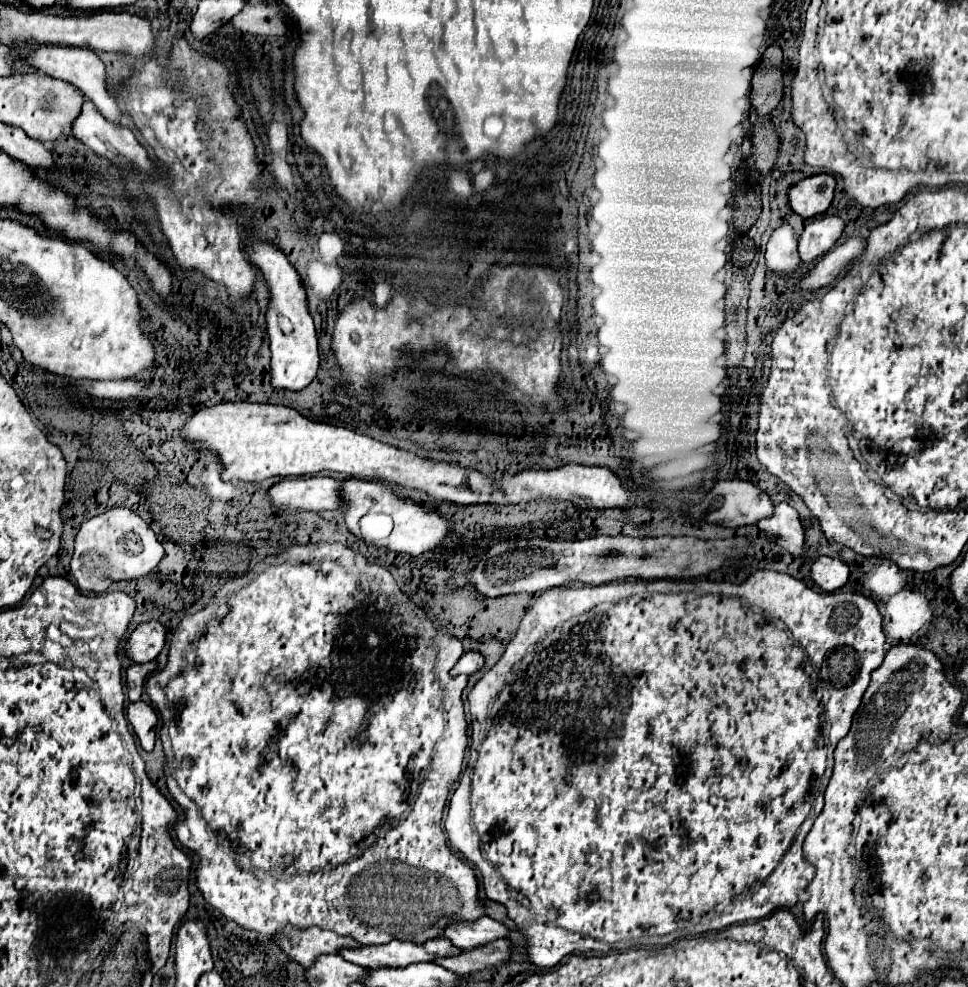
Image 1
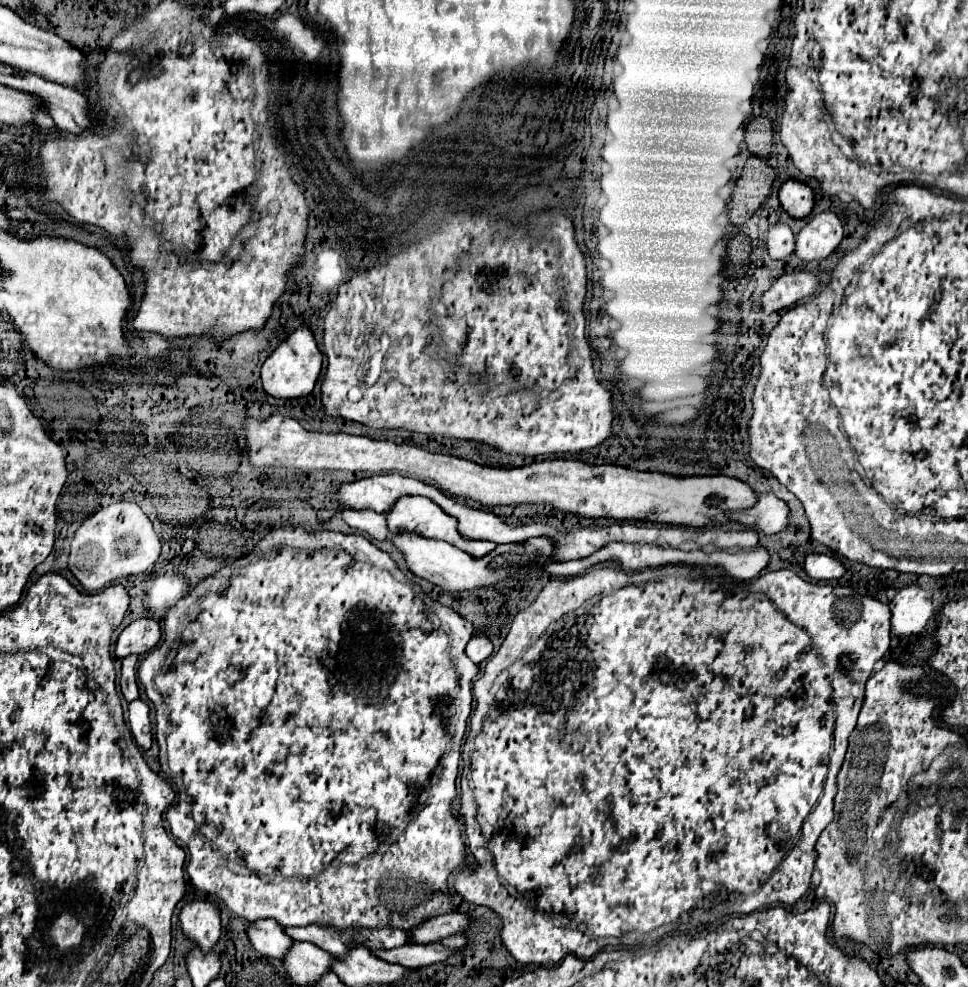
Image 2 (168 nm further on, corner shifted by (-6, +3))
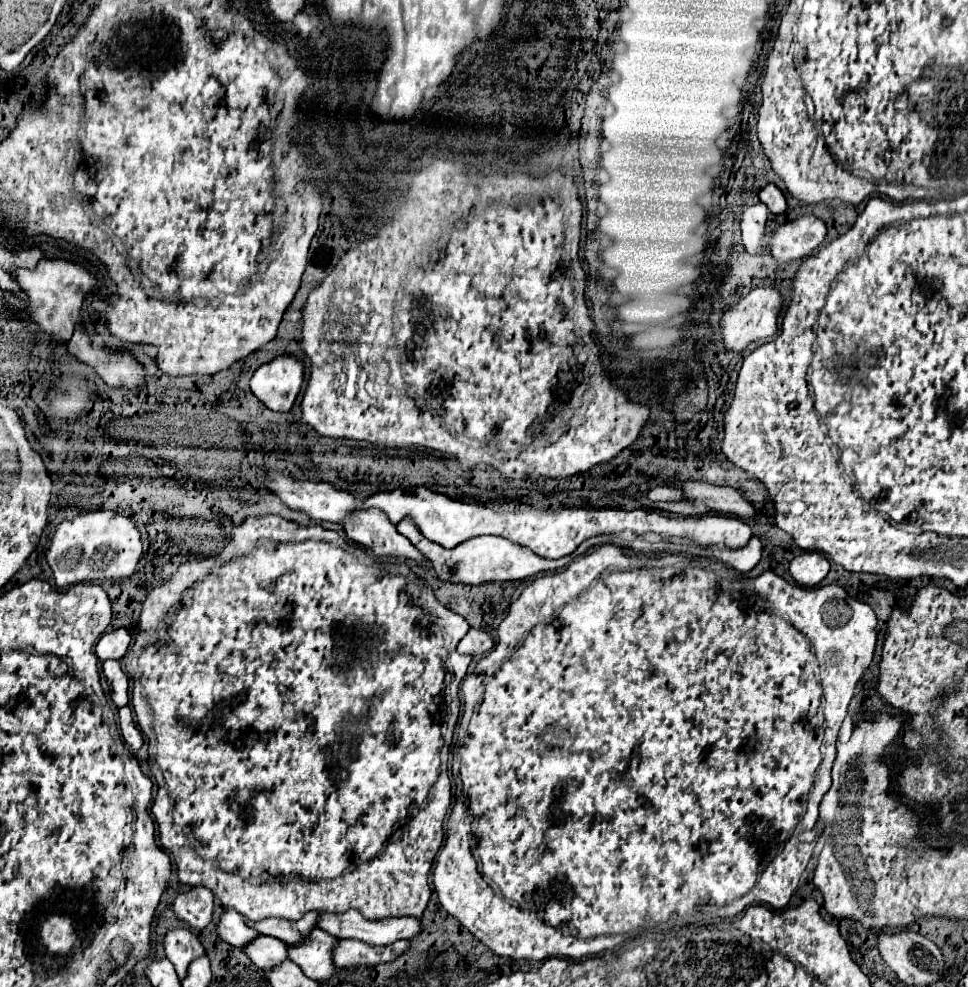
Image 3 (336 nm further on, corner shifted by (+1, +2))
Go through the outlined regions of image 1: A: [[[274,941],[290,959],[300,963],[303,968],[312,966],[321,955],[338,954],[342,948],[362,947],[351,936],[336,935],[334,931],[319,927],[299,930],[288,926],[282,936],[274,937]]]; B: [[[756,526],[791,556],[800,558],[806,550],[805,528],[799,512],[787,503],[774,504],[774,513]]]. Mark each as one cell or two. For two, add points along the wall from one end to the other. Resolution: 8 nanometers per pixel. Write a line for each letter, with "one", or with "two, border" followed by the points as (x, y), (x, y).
A: one
B: one

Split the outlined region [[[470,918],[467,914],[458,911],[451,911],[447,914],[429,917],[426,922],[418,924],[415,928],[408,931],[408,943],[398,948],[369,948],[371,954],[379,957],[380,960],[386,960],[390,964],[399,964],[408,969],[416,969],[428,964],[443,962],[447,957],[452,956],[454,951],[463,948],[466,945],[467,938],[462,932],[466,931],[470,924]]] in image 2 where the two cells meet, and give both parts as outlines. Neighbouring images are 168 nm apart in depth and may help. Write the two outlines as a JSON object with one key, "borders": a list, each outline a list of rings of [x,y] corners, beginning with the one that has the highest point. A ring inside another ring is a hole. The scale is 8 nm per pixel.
{"borders":[[[[458,911],[429,917],[426,922],[408,931],[408,941],[416,944],[434,943],[436,940],[466,931],[470,922],[467,914]]],[[[457,933],[429,944],[408,942],[398,948],[369,948],[369,950],[380,960],[386,960],[390,964],[399,964],[408,969],[416,969],[445,961],[447,957],[452,956],[454,951],[463,948],[466,942],[468,941],[465,935]]]]}

